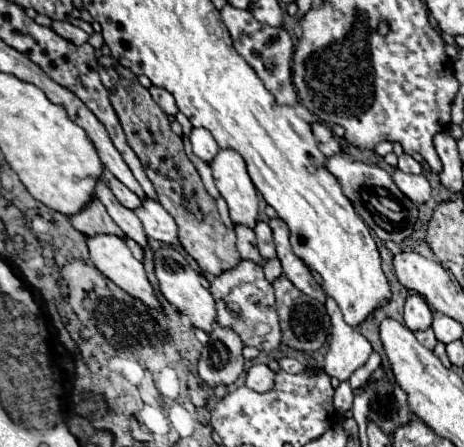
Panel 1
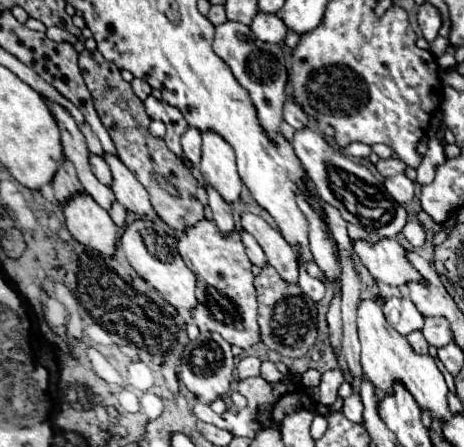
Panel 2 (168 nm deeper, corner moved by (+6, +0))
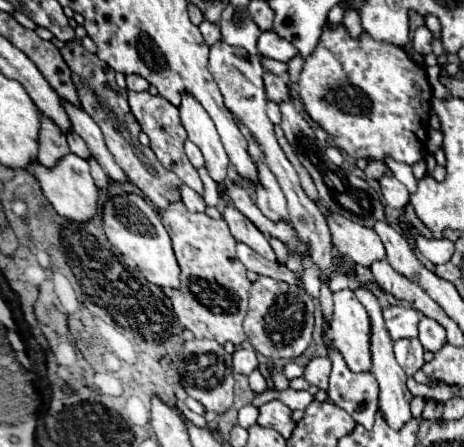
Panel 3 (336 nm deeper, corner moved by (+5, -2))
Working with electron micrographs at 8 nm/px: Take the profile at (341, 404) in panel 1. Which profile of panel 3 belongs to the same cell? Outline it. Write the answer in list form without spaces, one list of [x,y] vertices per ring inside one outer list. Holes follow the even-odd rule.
[[[318,357],[318,359],[312,359],[306,367],[306,375],[304,379],[310,383],[310,385],[316,385],[318,389],[326,391],[328,389],[328,381],[330,381],[330,369],[332,369],[332,363],[328,357]]]

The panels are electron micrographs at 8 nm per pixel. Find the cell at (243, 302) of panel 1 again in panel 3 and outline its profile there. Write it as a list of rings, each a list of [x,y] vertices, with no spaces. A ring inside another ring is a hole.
[[[172,203],[166,211],[160,211],[160,217],[172,237],[172,247],[182,269],[180,289],[170,291],[178,321],[196,337],[212,337],[220,345],[226,341],[240,345],[246,339],[242,323],[248,313],[248,289],[252,283],[236,255],[236,239],[226,227],[226,221],[210,219],[206,213],[192,213],[184,203]]]

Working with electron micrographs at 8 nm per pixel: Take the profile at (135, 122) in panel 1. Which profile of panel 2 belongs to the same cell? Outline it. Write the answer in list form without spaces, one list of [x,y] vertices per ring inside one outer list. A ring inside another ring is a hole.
[[[87,49],[79,53],[79,69],[93,97],[99,119],[115,143],[119,159],[135,173],[135,177],[147,189],[155,213],[175,231],[181,231],[187,225],[205,219],[203,205],[195,197],[197,193],[195,179],[189,175],[185,165],[167,149],[163,139],[149,135],[147,127],[151,119],[145,113],[143,103],[137,101],[137,95],[133,93],[131,85],[121,79],[119,69],[111,61],[105,61],[99,51],[87,51]]]

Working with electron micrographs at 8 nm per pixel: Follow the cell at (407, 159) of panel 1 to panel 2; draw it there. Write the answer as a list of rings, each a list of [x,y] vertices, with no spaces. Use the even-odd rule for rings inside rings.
[[[385,159],[385,161],[379,161],[375,167],[383,177],[391,177],[405,171],[405,165],[399,159]]]

